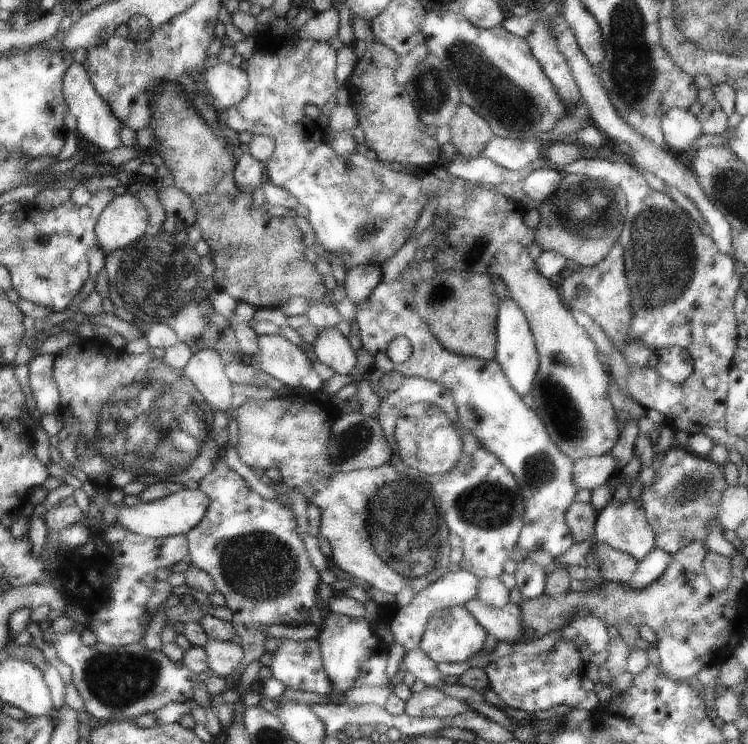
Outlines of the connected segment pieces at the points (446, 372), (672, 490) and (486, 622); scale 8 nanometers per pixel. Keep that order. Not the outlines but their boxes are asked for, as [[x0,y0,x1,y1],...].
[[354,278,576,557],[640,445,728,552],[464,596,524,643]]

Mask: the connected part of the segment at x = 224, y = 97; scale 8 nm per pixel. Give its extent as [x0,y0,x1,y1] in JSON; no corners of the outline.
[205,63,248,110]

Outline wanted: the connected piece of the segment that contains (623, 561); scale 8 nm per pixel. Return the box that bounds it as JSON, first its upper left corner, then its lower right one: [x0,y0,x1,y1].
[590,544,638,582]

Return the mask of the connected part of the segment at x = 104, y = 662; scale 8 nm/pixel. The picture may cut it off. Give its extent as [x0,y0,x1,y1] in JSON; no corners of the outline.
[50,627,196,720]

